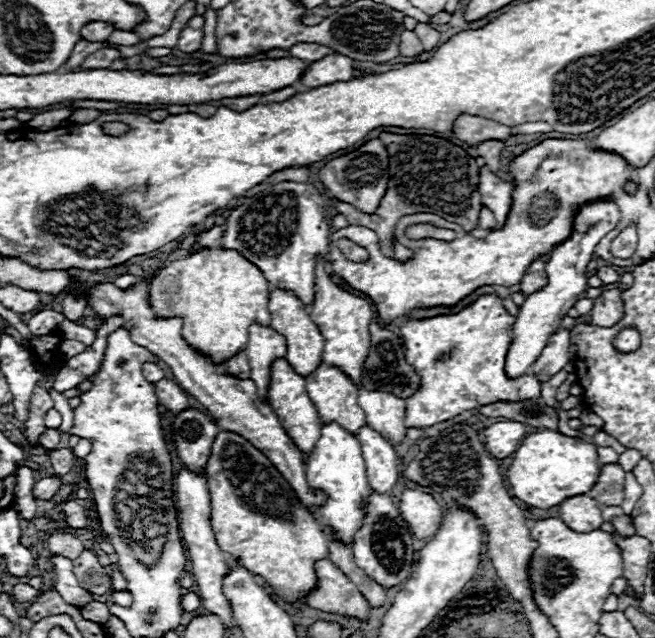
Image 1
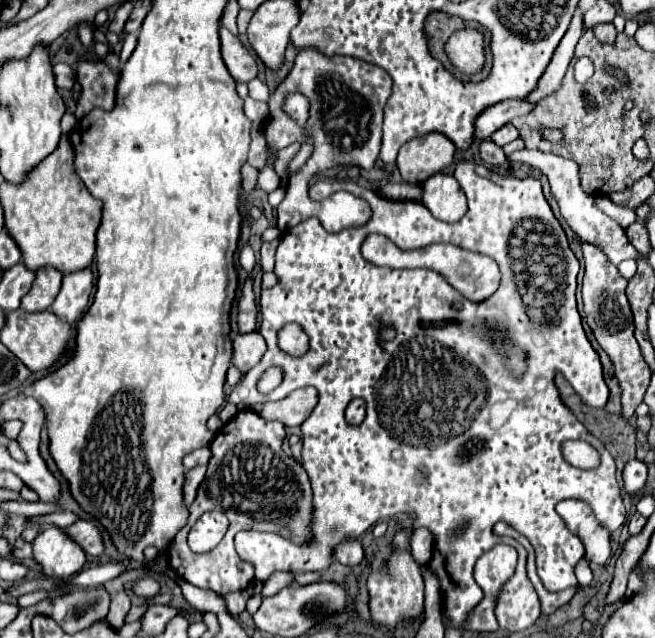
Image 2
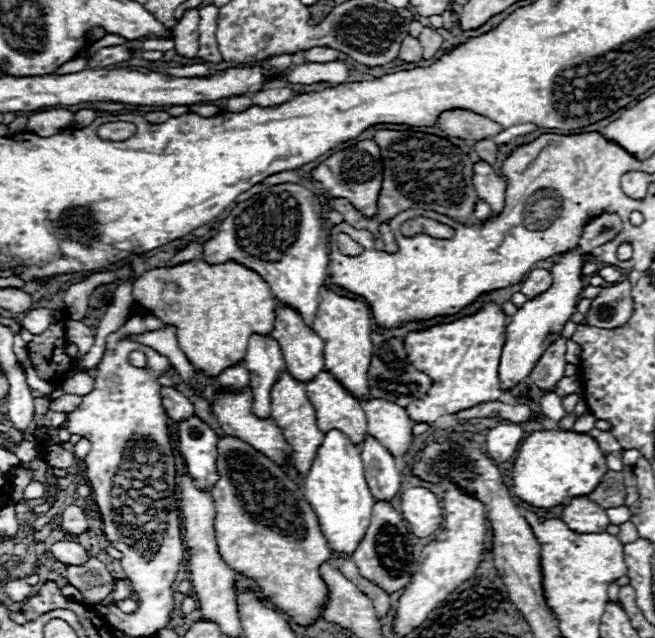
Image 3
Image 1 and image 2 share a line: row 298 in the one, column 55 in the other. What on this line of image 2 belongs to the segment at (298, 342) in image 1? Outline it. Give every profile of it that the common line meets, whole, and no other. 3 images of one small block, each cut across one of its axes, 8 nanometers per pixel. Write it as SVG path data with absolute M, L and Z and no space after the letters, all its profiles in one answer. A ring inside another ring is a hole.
M50 266L40 268L36 272L36 280L34 286L30 288L30 292L22 298L22 310L24 312L42 312L48 310L50 304L54 302L54 298L58 296L62 284L62 274Z

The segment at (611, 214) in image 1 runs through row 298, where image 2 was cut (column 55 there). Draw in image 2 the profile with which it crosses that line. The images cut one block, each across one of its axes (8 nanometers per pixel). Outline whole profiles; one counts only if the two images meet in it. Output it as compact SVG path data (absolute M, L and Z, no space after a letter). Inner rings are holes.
M58 526L42 530L34 546L34 558L44 568L44 574L50 578L70 578L82 570L86 564L84 550Z

